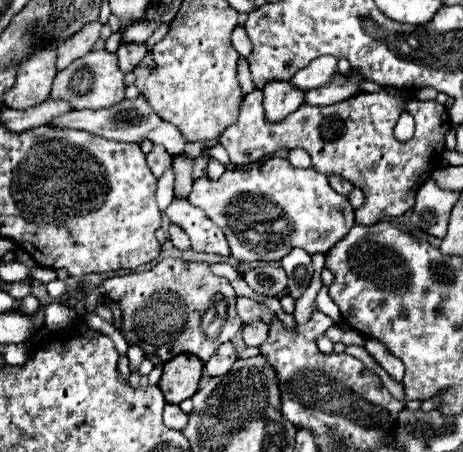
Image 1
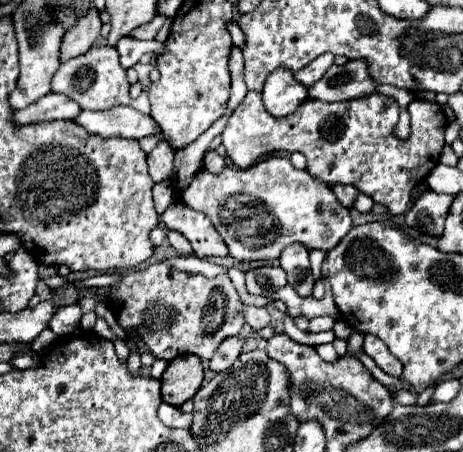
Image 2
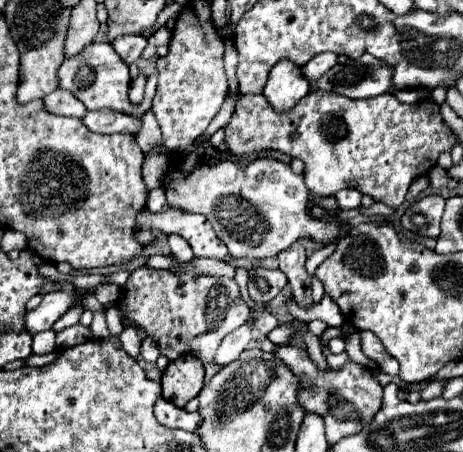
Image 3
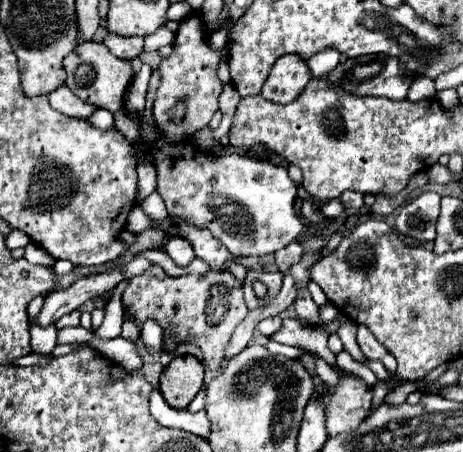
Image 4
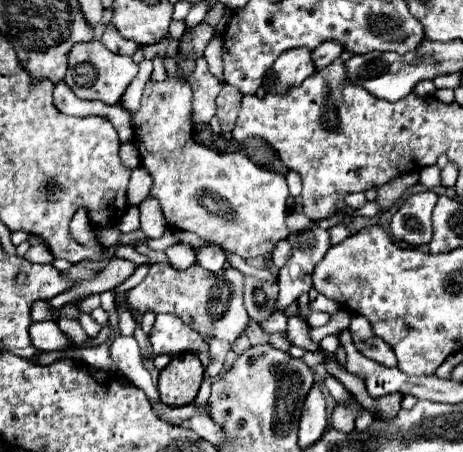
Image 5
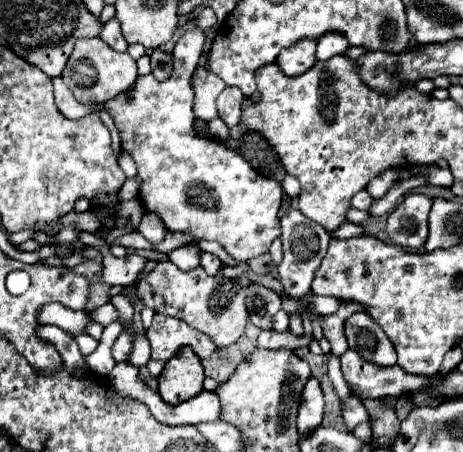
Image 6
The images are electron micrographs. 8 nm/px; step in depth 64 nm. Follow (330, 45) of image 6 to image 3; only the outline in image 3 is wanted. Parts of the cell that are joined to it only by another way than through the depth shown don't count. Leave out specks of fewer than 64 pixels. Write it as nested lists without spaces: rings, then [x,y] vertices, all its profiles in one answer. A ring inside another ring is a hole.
[[[322,52],[320,56],[314,56],[306,66],[304,66],[304,76],[312,82],[316,82],[324,72],[328,72],[332,66],[336,66],[338,56],[334,52]]]

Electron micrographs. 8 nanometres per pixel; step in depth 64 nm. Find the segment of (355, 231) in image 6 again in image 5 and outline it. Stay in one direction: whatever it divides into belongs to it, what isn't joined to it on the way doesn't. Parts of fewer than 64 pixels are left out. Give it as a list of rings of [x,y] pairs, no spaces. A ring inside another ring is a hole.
[[[342,222],[342,224],[336,224],[332,230],[330,230],[330,242],[332,244],[338,244],[338,242],[342,242],[346,236],[350,236],[352,232],[350,232],[350,228]]]

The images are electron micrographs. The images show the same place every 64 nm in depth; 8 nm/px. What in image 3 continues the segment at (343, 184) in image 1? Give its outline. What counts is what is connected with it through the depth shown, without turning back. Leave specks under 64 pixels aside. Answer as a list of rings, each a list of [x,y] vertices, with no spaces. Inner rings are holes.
[[[344,188],[340,192],[336,192],[336,200],[338,200],[338,206],[342,210],[350,210],[350,208],[360,208],[360,200],[362,200],[362,194],[354,188]]]

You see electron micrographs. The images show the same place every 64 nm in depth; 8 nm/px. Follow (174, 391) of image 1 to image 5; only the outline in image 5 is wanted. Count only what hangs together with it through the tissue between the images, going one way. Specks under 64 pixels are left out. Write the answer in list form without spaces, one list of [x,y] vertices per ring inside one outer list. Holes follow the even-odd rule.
[[[182,352],[174,356],[170,364],[160,372],[160,400],[168,406],[184,406],[192,402],[200,390],[202,378],[204,368],[196,354]]]

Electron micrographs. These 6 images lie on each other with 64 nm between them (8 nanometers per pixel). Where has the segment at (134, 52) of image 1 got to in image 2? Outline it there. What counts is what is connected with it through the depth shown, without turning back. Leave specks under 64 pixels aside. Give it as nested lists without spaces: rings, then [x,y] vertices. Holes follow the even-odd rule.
[[[124,36],[124,40],[118,40],[116,50],[120,52],[120,64],[124,68],[130,68],[142,58],[142,54],[162,52],[164,44],[160,44],[156,40],[138,40],[138,38],[132,38],[132,36]]]

